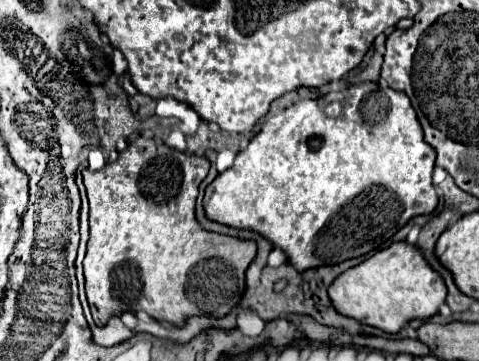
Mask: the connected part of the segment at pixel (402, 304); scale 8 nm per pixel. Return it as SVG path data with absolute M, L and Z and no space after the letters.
M397 241L385 249L375 251L359 265L343 271L329 287L329 297L337 311L355 317L361 323L373 325L387 333L397 333L405 321L427 319L437 313L447 297L447 287L423 251L407 241Z

